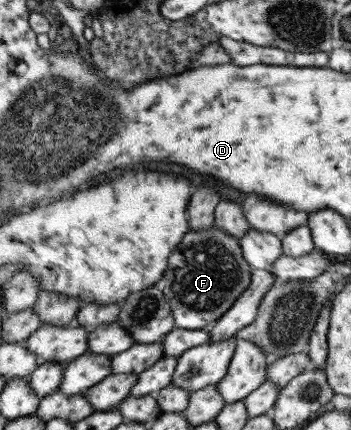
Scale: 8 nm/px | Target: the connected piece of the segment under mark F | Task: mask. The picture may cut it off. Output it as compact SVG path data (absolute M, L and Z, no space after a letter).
M213 225L213 230L187 232L177 245L179 252L169 254L167 272L159 284L169 305L174 326L182 330L200 330L208 322L216 321L247 288L250 266L245 262L234 238Z

